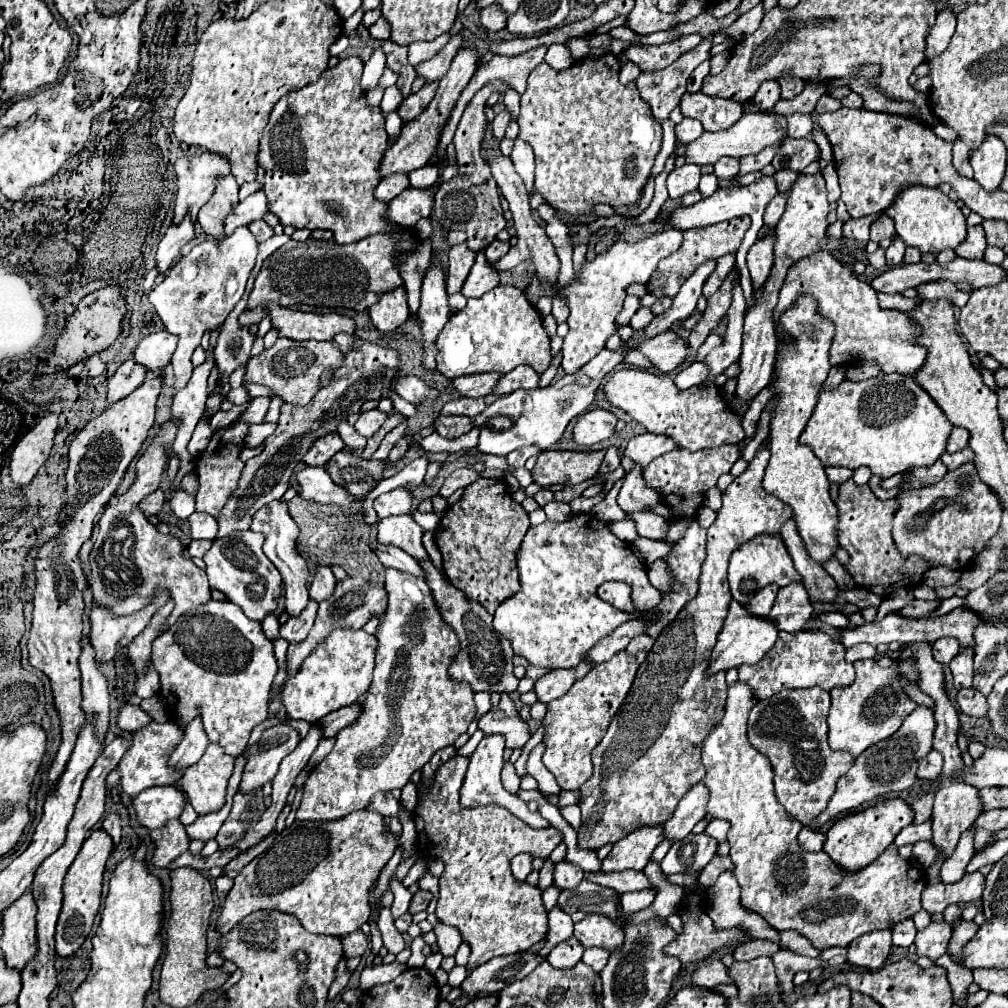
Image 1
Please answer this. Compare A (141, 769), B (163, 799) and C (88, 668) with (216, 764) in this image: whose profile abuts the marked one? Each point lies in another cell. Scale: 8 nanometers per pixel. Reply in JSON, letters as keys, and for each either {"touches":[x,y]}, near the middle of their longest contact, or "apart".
{"A":{"touches":[184,774]},"B":{"touches":[187,795]},"C":"apart"}

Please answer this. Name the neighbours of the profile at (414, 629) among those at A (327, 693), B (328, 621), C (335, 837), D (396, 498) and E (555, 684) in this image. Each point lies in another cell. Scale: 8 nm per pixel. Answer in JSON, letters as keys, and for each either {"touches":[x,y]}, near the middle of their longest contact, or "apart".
{"A":{"touches":[374,662]},"B":{"touches":[387,598]},"C":{"touches":[332,819]},"D":"apart","E":"apart"}

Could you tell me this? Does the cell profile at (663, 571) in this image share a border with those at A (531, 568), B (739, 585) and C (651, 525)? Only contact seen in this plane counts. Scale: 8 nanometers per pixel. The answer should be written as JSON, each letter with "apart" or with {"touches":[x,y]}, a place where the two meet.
{"A":{"touches":[650,581]},"B":"apart","C":"apart"}

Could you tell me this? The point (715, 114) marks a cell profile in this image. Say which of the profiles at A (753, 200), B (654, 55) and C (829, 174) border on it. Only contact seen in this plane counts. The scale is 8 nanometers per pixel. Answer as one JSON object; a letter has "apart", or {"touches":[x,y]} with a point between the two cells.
{"A":"apart","B":"apart","C":"apart"}

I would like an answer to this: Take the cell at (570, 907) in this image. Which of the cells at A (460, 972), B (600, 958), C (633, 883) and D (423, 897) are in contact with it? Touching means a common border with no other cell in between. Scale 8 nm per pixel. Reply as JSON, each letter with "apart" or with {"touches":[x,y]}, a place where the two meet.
{"A":"apart","B":"apart","C":{"touches":[600,884]},"D":"apart"}

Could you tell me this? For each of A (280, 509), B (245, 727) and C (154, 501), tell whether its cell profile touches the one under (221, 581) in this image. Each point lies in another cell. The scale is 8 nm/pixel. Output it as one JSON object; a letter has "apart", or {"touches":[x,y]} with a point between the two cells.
{"A":{"touches":[268,557]},"B":{"touches":[242,611]},"C":"apart"}

